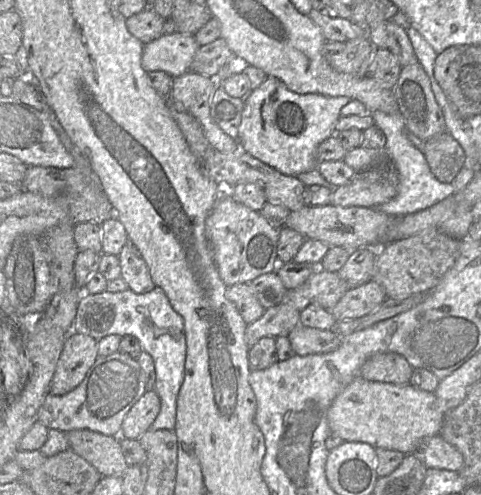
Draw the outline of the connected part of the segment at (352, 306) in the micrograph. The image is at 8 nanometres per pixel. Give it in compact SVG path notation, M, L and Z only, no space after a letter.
M370 280L349 289L331 309L336 321L361 318L376 310L387 298L383 287Z

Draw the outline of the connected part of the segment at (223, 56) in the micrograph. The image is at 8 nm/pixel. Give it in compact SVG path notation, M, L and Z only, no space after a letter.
M220 37L209 44L198 47L190 70L206 77L212 77L232 57L234 57L233 52L226 41Z

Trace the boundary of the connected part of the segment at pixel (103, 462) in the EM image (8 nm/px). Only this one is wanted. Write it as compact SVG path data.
M79 429L69 431L67 437L69 448L92 464L102 476L123 477L128 469L119 436L107 436L88 429Z

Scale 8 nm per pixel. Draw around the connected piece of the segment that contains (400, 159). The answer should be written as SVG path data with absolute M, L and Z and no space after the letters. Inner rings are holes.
M377 110L372 112L371 116L374 125L385 134L385 150L391 165L398 174L397 195L390 201L371 208L378 209L391 217L403 217L427 209L456 193L452 183L439 182L432 174L424 154L409 140L408 129L400 111L388 114Z

